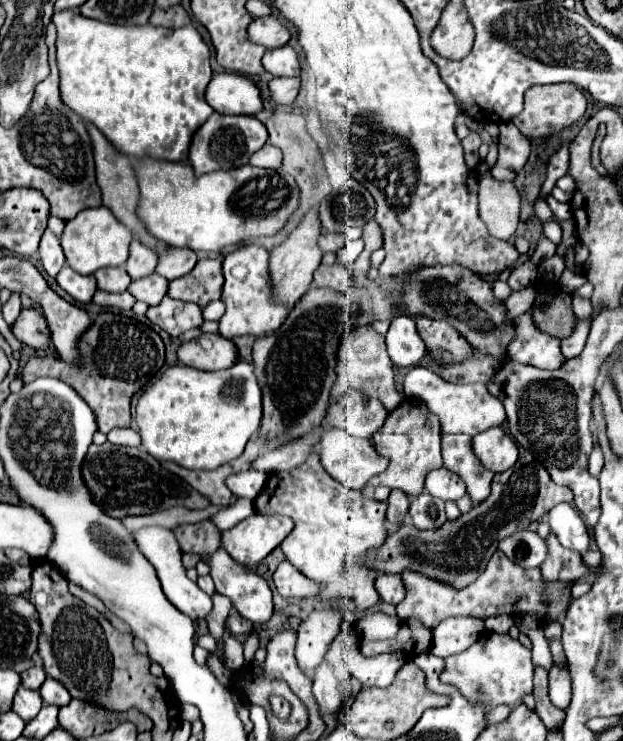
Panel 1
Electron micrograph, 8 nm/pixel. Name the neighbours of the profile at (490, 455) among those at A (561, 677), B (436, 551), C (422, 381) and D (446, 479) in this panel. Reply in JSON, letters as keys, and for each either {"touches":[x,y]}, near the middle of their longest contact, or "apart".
{"A":"apart","B":{"touches":[508,468]},"C":{"touches":[486,429]},"D":"apart"}

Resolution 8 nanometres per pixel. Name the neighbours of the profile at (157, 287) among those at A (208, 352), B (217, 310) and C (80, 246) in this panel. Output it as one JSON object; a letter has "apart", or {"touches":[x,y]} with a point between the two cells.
{"A":"apart","B":"apart","C":"apart"}

